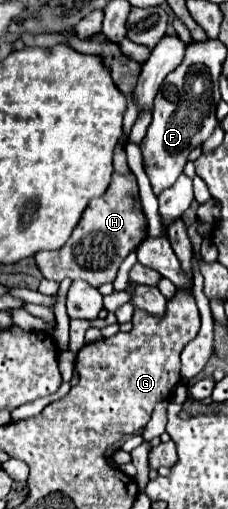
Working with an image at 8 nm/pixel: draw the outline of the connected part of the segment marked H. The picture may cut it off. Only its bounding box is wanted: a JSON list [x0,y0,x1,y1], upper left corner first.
[35,173,147,287]

